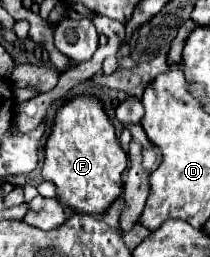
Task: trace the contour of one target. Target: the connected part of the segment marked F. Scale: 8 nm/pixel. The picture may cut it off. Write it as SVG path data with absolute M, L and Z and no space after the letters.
M81 94L59 106L43 156L43 178L57 186L59 202L79 214L103 214L123 192L121 174L127 154L119 146L103 100L97 96Z

